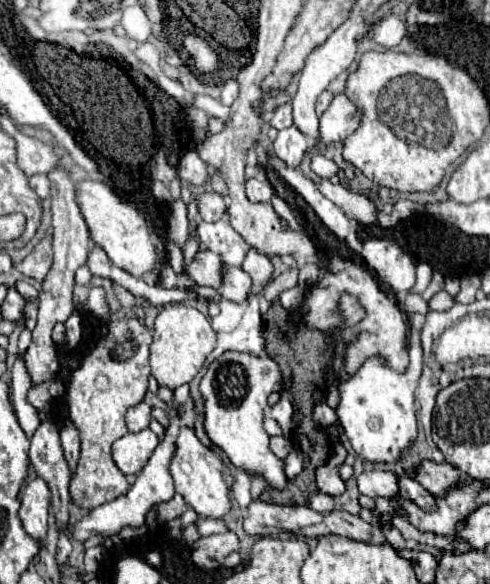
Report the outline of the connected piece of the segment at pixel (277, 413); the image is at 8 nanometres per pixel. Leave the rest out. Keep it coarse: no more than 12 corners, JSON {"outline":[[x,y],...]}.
{"outline":[[285,396],[273,406],[271,416],[289,440],[293,406]]}

